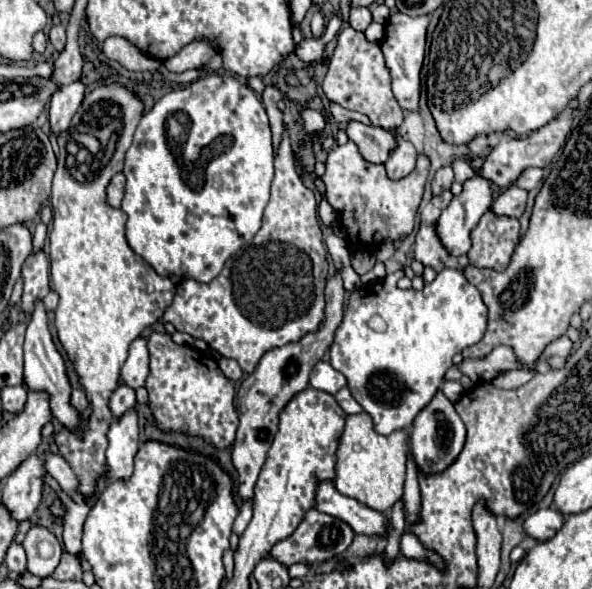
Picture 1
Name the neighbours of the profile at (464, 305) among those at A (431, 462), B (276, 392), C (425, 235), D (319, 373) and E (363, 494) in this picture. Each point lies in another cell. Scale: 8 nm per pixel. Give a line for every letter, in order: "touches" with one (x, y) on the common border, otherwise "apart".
A: touches (422, 408)
B: touches (338, 325)
C: touches (450, 267)
D: touches (338, 370)
E: touches (374, 427)

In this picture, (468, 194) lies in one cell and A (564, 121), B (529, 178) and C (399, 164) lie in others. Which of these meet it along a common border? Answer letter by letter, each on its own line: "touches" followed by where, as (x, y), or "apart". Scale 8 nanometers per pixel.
A: touches (485, 178)
B: apart
C: apart

